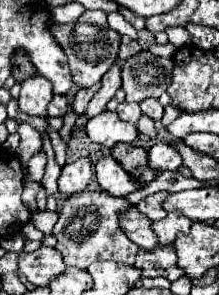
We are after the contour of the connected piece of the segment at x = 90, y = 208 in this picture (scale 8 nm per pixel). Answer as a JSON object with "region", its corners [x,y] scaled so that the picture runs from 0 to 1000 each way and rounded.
{"region":[[[370,647],[315,661],[269,722],[269,749],[242,769],[242,803],[260,810],[251,844],[288,864],[297,898],[388,919],[416,892],[479,878],[607,898],[635,837],[562,790],[534,729],[580,695],[589,688],[562,668],[507,668],[498,654],[470,647]]]}

